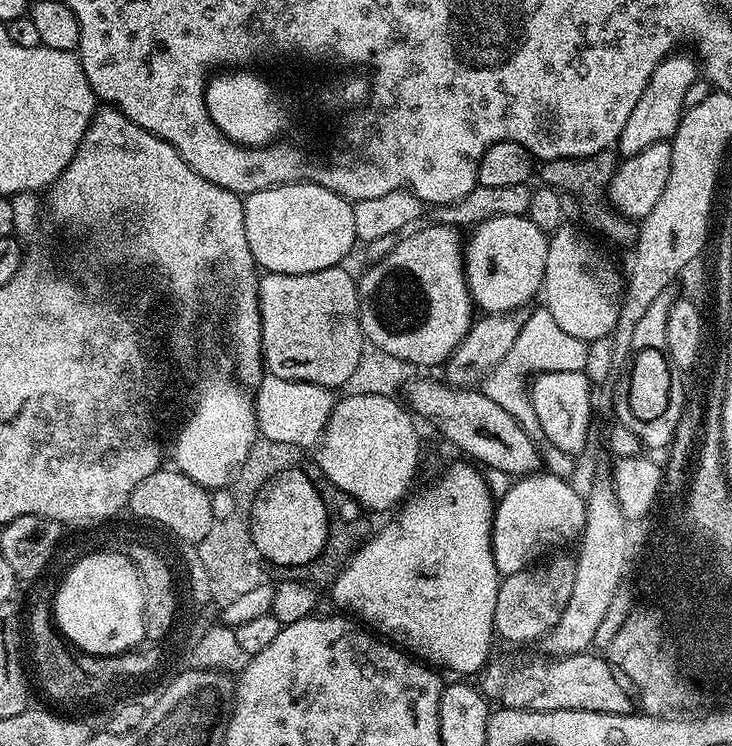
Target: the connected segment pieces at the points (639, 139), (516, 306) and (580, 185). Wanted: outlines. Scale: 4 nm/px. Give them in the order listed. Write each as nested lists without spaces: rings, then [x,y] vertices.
[[[680,55],[667,56],[654,70],[646,90],[642,90],[642,98],[638,98],[638,106],[634,106],[630,118],[626,118],[626,126],[622,126],[622,134],[618,141],[618,152],[621,157],[642,154],[646,146],[654,146],[663,140],[671,141],[675,136],[680,125],[680,117],[686,111],[683,102],[686,90],[689,90],[691,84],[698,79],[697,57]]]
[[[527,215],[490,218],[475,225],[471,232],[472,237],[469,240],[467,237],[464,248],[464,277],[468,279],[468,292],[472,296],[473,305],[484,314],[514,312],[523,309],[523,304],[531,305],[531,300],[535,296],[537,299],[544,286],[549,237],[538,226],[534,226]]]
[[[609,150],[599,152],[593,156],[583,156],[577,160],[570,158],[558,158],[557,160],[546,160],[539,165],[538,180],[546,188],[554,188],[561,194],[569,192],[572,196],[580,199],[580,204],[584,207],[584,216],[605,236],[608,240],[613,240],[616,244],[635,245],[638,228],[628,217],[620,215],[606,203],[606,193],[608,184],[612,176],[618,169],[618,156],[615,151]]]

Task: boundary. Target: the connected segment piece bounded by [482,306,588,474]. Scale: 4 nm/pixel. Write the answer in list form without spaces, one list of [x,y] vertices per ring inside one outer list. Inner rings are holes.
[[[544,306],[535,308],[531,309],[532,313],[529,311],[525,315],[522,330],[518,338],[514,338],[514,346],[510,346],[510,354],[506,354],[506,358],[502,358],[502,362],[498,362],[498,366],[494,366],[494,370],[490,370],[488,377],[482,381],[482,390],[486,398],[490,398],[490,402],[498,402],[498,406],[502,406],[502,410],[506,410],[506,414],[510,414],[510,418],[514,418],[514,422],[518,422],[522,430],[530,434],[530,438],[536,444],[536,449],[540,452],[541,465],[549,472],[556,468],[557,474],[568,472],[568,460],[573,453],[558,450],[558,446],[554,446],[554,442],[546,438],[538,422],[538,414],[534,414],[530,377],[541,372],[581,371],[588,353],[588,346],[585,341],[566,334],[557,322],[554,322],[550,310]]]

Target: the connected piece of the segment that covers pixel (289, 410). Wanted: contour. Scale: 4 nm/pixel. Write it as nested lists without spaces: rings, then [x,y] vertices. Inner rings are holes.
[[[267,374],[261,375],[255,388],[256,424],[263,439],[288,443],[303,450],[312,450],[319,445],[320,435],[337,402],[333,389],[310,382],[290,382],[286,378]]]

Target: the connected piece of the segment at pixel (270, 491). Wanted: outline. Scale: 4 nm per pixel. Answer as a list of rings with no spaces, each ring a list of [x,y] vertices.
[[[300,466],[278,473],[253,500],[251,530],[254,545],[269,565],[280,568],[310,563],[327,542],[327,510],[314,482]]]

